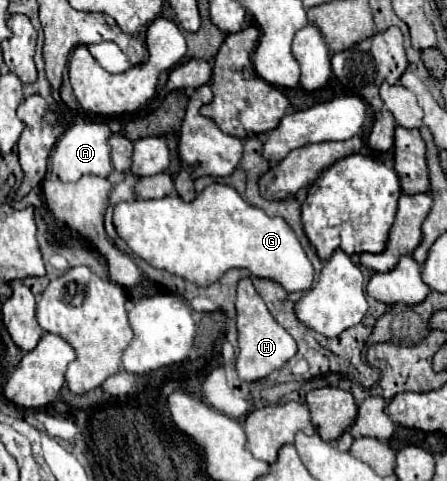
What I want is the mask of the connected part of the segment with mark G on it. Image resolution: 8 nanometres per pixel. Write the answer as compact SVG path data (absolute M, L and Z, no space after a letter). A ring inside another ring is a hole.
M221 183L205 187L195 201L185 203L181 197L163 197L145 201L141 197L115 205L113 225L121 239L131 247L135 255L147 261L155 269L165 269L173 275L179 275L195 285L213 285L229 269L249 269L251 275L259 279L269 279L279 283L285 291L307 291L313 283L313 265L309 263L305 251L293 229L281 217L267 217L265 211L243 201L241 195Z

